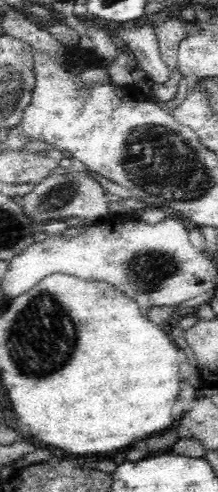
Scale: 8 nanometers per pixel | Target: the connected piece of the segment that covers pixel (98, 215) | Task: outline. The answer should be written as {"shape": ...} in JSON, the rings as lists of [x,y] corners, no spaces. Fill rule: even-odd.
{"shape":[[[72,166],[66,168],[66,173],[62,175],[53,174],[44,179],[39,185],[39,191],[24,195],[22,203],[26,214],[34,218],[36,223],[52,218],[78,216],[84,223],[93,225],[111,217],[108,212],[110,207],[108,192],[96,179],[96,175],[90,173],[90,170],[74,171]]]}

